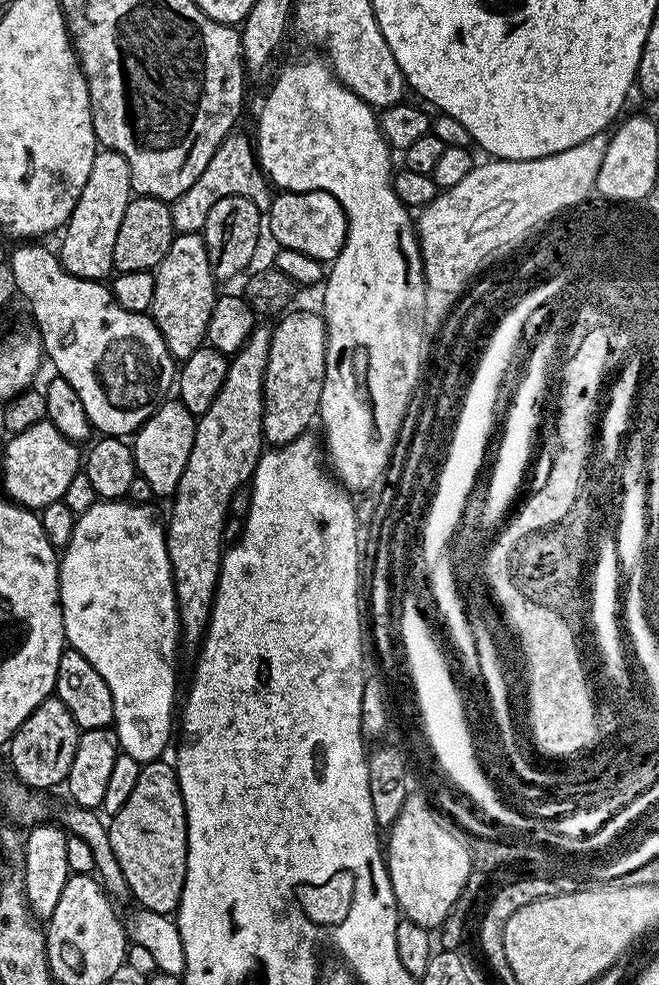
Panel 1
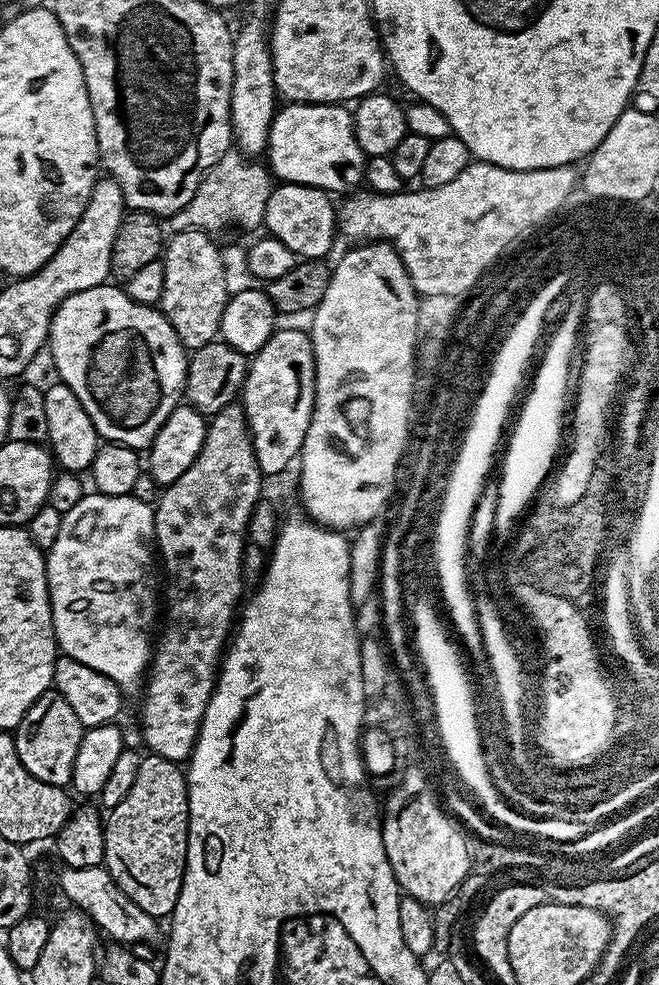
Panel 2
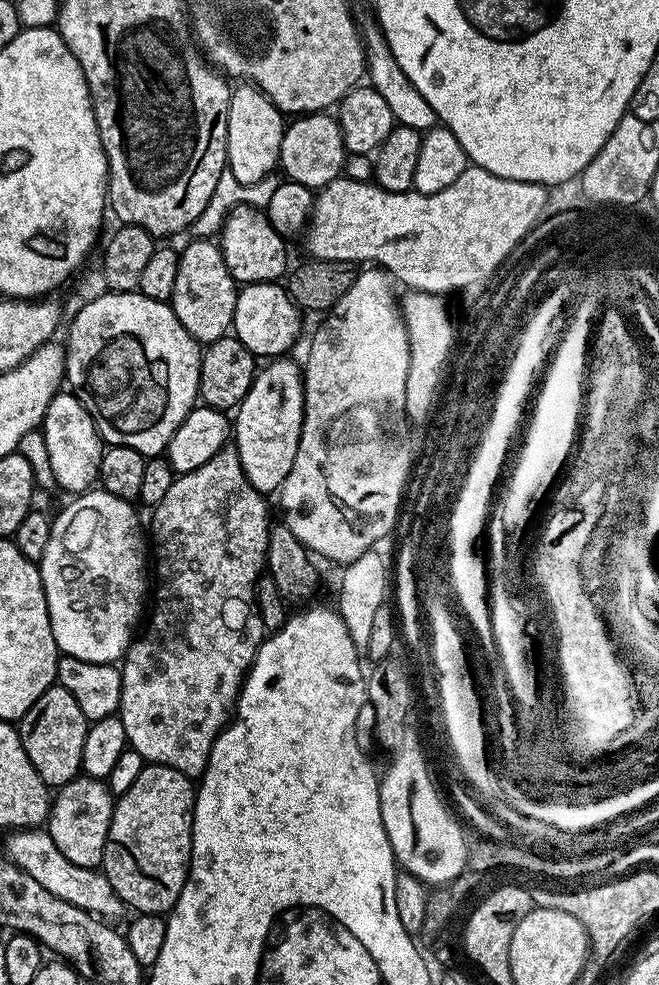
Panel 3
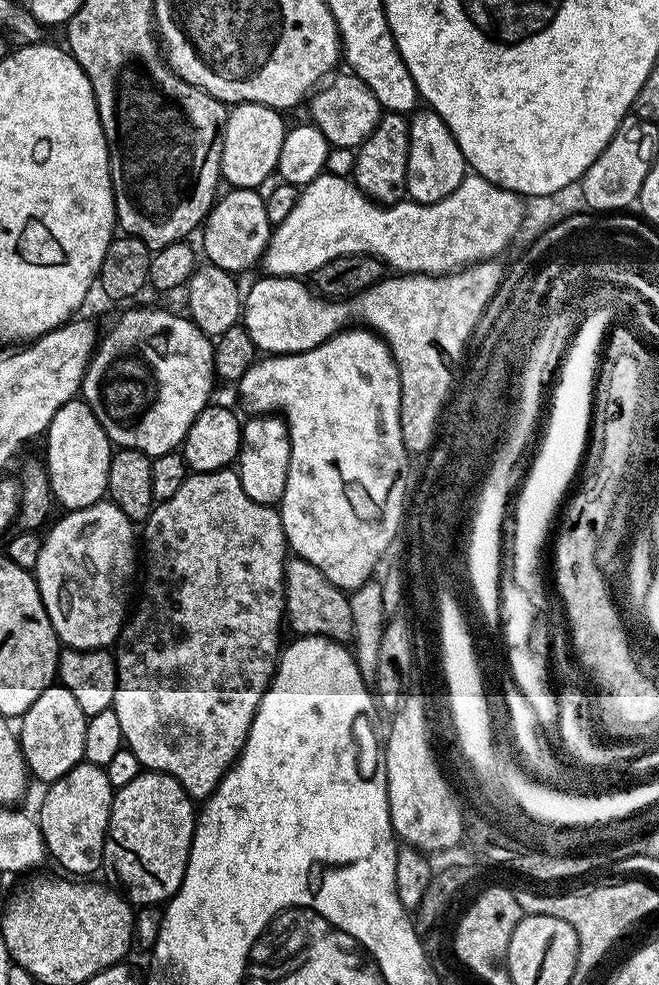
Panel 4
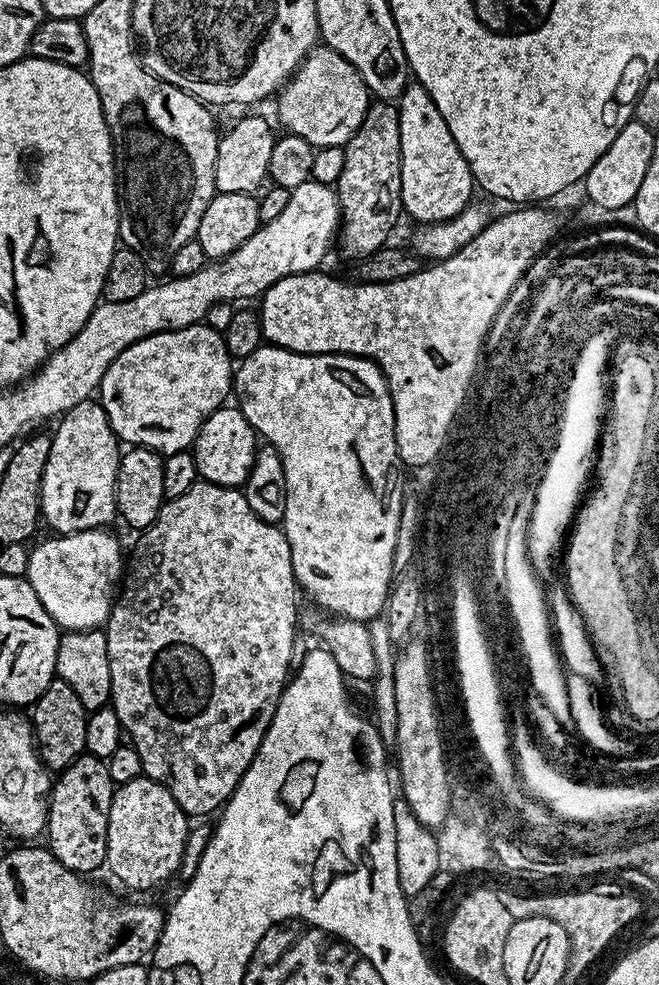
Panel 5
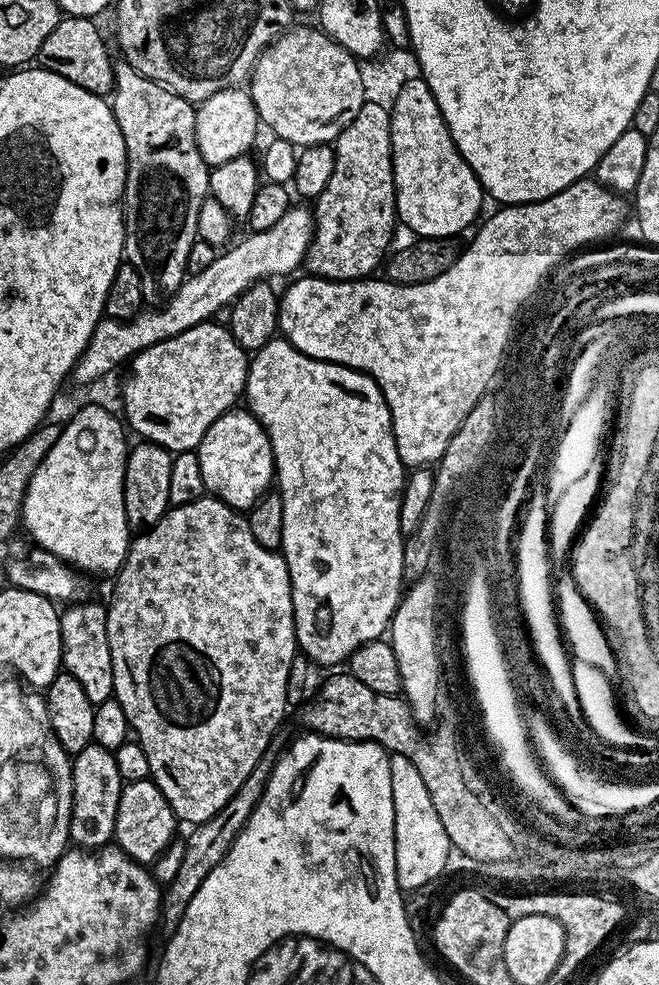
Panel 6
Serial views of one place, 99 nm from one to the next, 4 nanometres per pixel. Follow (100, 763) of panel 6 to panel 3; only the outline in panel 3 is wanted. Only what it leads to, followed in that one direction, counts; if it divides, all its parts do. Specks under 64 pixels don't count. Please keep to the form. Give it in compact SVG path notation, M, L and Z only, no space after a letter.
M83 774L63 784L51 797L46 821L46 831L54 838L54 846L62 850L74 866L99 869L104 863L104 847L112 821L114 797L105 781Z

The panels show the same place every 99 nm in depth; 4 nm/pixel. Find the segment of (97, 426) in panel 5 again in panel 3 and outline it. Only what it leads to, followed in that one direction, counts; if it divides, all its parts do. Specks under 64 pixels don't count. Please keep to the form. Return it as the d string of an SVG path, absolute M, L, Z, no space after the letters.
M61 390L50 402L50 406L44 415L42 431L45 436L46 451L49 454L50 467L54 472L54 478L61 489L72 492L68 494L79 494L87 492L100 479L100 460L104 456L105 443L100 438L100 431L96 429L94 418L82 406L82 402L71 391Z

